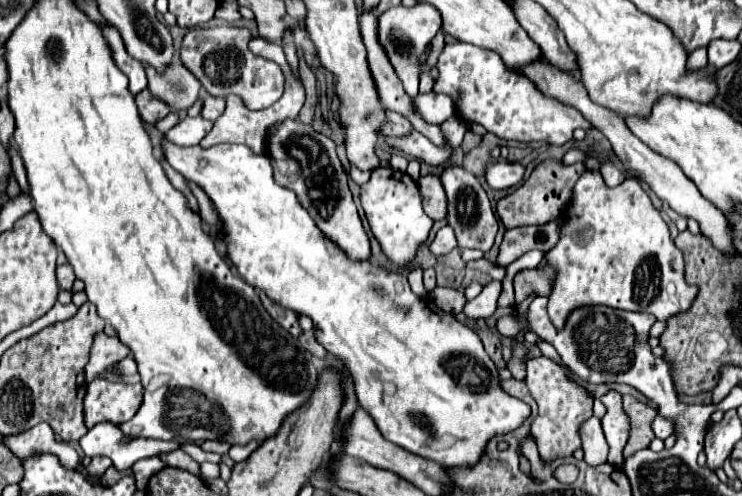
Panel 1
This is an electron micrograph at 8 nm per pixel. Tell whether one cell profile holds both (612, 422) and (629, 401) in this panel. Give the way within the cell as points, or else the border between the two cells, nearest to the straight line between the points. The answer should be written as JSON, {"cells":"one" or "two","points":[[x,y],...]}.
{"cells":"two","points":[[622,396],[622,404],[624,410],[628,413],[628,416],[630,416],[631,424],[630,439],[628,440],[627,446],[624,448],[624,458]]}

